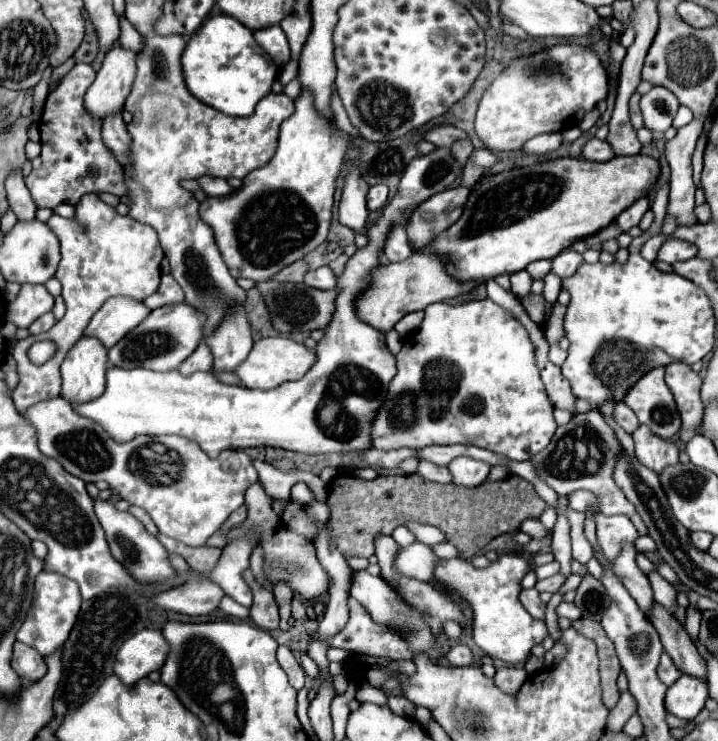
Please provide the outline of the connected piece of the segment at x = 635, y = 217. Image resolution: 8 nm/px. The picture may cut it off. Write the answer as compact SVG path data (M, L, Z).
M639 197L637 201L633 201L631 207L627 207L623 213L619 213L615 217L615 223L621 227L621 231L629 231L631 227L639 225L639 221L645 215L647 209L649 209L649 199L647 197Z

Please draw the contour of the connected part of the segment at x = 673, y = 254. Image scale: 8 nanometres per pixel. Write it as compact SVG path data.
M667 239L659 253L657 253L657 261L665 261L665 263L675 263L675 261L685 261L697 255L695 245L683 241L683 239Z

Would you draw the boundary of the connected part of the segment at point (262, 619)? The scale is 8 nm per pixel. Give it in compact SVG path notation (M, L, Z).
M249 569L243 573L243 577L245 577L245 581L249 583L249 587L253 591L251 619L255 621L255 625L259 625L263 629L277 629L279 627L279 609L277 609L277 603L275 603L273 595L267 589L261 589L255 583L255 577Z

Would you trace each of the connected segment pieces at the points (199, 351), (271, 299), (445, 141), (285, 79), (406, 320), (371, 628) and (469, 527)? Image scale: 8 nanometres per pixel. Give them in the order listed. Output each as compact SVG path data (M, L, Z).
M205 341L199 343L199 347L189 355L189 359L185 359L181 365L179 365L179 371L183 375L191 375L195 371L211 371L213 367L213 353L211 349L207 347Z
M263 281L257 283L257 291L261 293L271 323L279 333L291 333L291 331L313 331L313 329L325 329L335 313L335 299L337 289L315 289L305 283L279 283L279 281Z
M443 125L443 127L435 127L435 129L427 131L425 139L439 145L439 147L451 147L455 141L467 139L467 135L465 135L465 131L461 131L453 125Z
M291 59L291 61L287 61L285 65L283 65L283 69L279 71L279 83L281 85L287 85L289 81L293 81L295 77L297 77L297 63Z
M423 311L409 313L409 315L405 315L405 317L399 321L399 325L395 325L395 331L405 337L405 335L409 335L409 333L415 333L415 329L419 329L421 321L423 321Z
M349 599L349 621L335 637L329 639L331 647L339 647L351 653L365 653L389 659L411 659L411 649L403 637L393 629L381 629L369 617L369 613Z
M343 473L343 475L337 475L335 481L329 483L327 505L331 509L331 515L327 521L331 543L343 555L371 557L373 555L373 537L377 533L389 533L395 527L403 525L405 521L415 521L415 523L433 525L433 527L441 529L447 537L447 543L457 547L461 559L471 559L493 537L517 531L525 519L539 517L545 509L545 501L535 493L533 485L517 475L509 475L499 481L487 481L475 489L459 489L457 485L451 485L451 483L441 485L441 483L427 481L421 475L393 475L393 477L377 477L375 481L363 481L353 475Z

